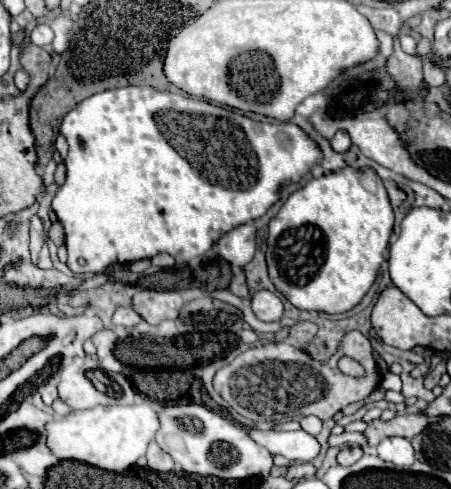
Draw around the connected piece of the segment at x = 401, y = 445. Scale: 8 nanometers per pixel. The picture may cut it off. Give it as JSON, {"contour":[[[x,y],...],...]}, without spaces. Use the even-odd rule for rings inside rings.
{"contour":[[[385,438],[377,446],[377,454],[385,462],[393,462],[395,466],[411,466],[415,462],[413,446],[407,438]]]}

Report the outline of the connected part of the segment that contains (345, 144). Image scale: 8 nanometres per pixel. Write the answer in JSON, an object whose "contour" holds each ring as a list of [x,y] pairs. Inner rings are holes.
{"contour":[[[339,130],[333,138],[331,138],[331,146],[335,152],[345,152],[349,146],[351,146],[351,140],[349,140],[349,134],[345,130]]]}

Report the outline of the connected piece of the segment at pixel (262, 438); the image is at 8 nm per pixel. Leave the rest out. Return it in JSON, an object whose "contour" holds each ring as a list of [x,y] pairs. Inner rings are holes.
{"contour":[[[247,430],[247,434],[261,446],[265,446],[271,454],[281,454],[289,460],[299,460],[299,462],[311,462],[319,454],[319,442],[303,432],[275,432],[275,430]]]}

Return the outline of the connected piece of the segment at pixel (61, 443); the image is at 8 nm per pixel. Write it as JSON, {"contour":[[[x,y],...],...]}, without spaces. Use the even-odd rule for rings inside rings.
{"contour":[[[147,404],[133,406],[95,406],[89,410],[69,412],[45,426],[47,448],[59,460],[79,460],[95,468],[123,472],[129,466],[146,467],[145,450],[159,430],[157,412]]]}

